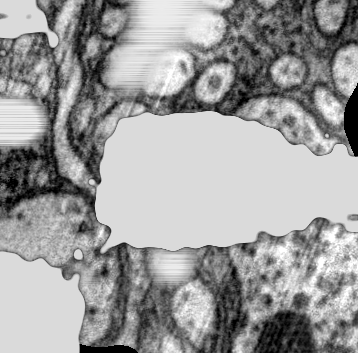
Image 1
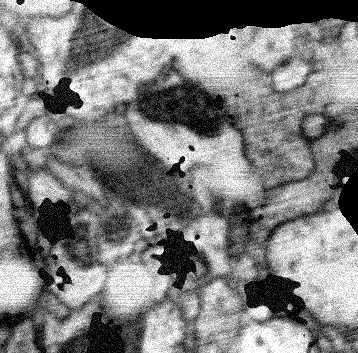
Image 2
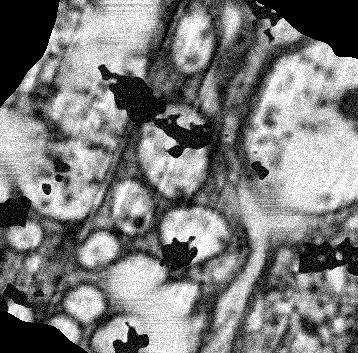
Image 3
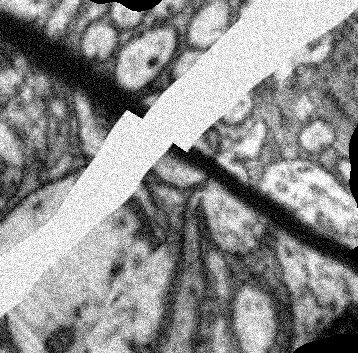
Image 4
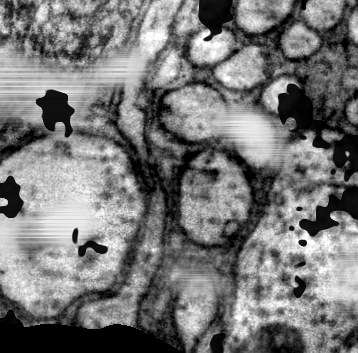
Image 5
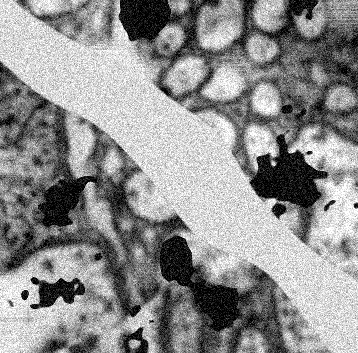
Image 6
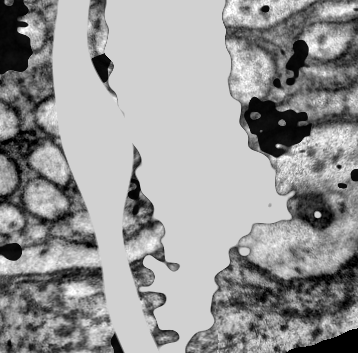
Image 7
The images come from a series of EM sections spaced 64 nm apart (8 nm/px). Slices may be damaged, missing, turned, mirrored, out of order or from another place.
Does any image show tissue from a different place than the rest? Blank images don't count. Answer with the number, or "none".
2

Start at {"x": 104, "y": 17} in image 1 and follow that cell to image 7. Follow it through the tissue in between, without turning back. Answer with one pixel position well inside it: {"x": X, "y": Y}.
{"x": 5, "y": 218}

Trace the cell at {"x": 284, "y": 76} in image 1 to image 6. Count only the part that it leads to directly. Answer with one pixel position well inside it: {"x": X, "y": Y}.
{"x": 341, "y": 98}

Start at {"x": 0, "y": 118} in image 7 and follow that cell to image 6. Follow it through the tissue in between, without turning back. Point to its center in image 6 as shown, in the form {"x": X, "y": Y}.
{"x": 260, "y": 49}

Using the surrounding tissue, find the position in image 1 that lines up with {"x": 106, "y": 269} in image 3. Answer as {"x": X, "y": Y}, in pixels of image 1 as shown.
{"x": 201, "y": 70}

